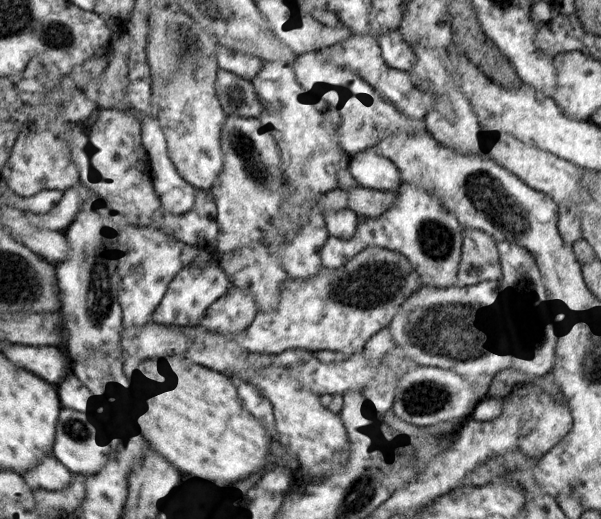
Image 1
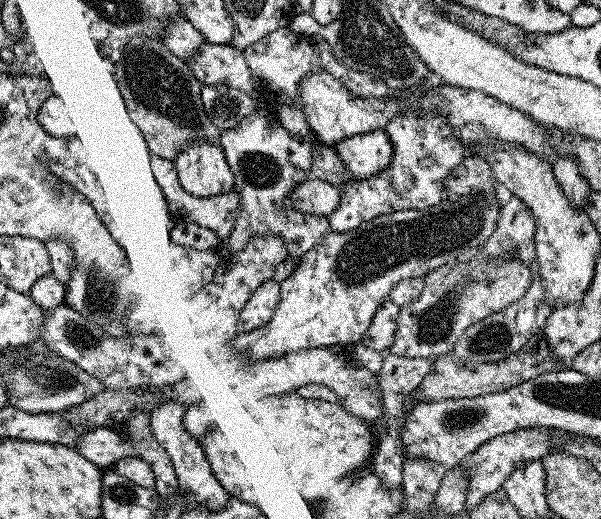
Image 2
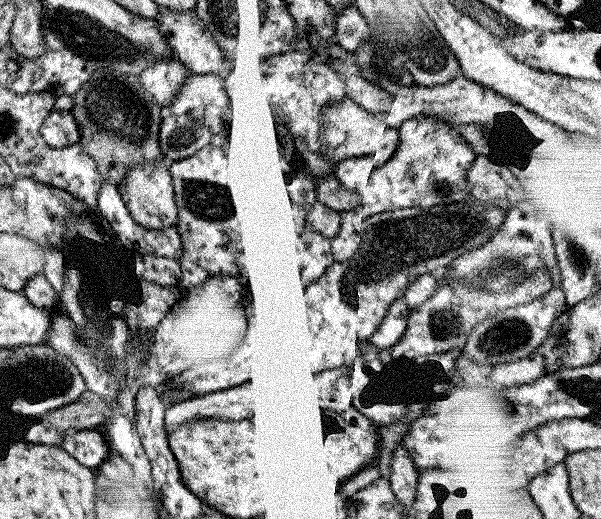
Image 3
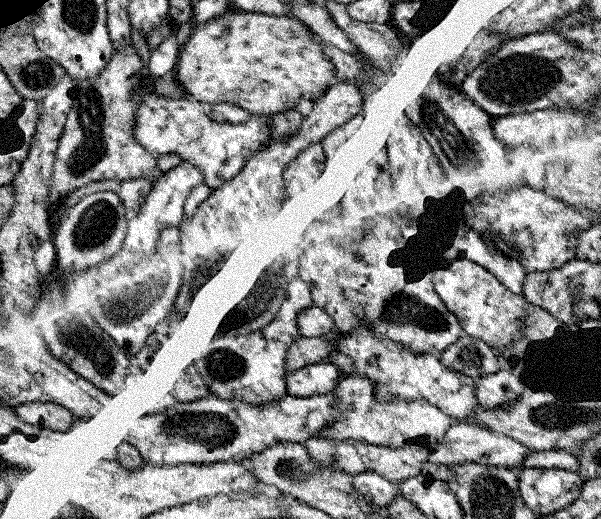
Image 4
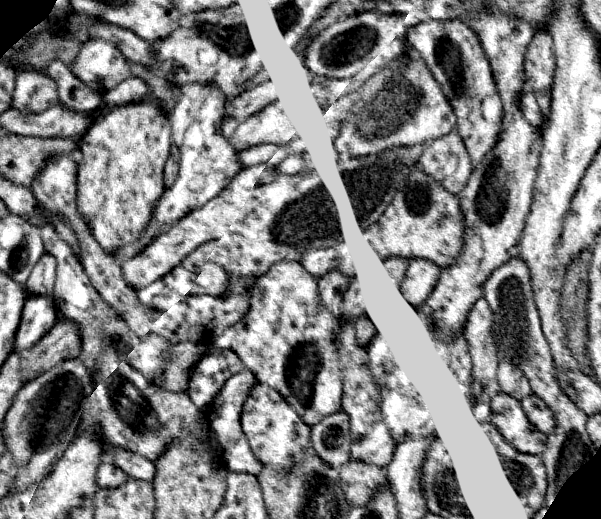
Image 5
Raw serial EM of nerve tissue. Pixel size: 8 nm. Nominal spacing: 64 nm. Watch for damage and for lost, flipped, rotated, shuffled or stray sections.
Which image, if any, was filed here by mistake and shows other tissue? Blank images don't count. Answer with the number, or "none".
none

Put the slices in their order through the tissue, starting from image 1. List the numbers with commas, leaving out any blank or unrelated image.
1, 4, 5, 3, 2

